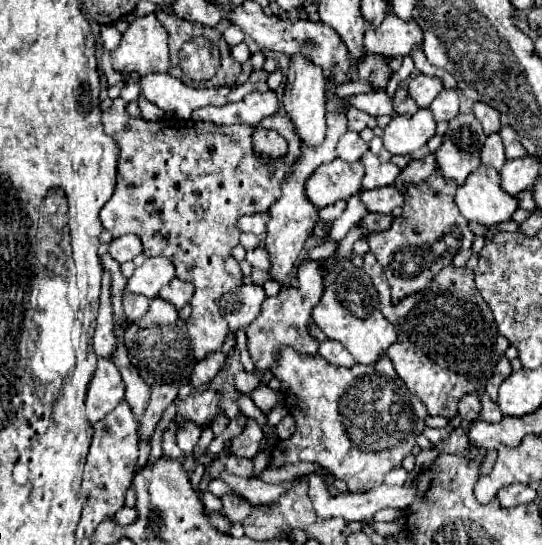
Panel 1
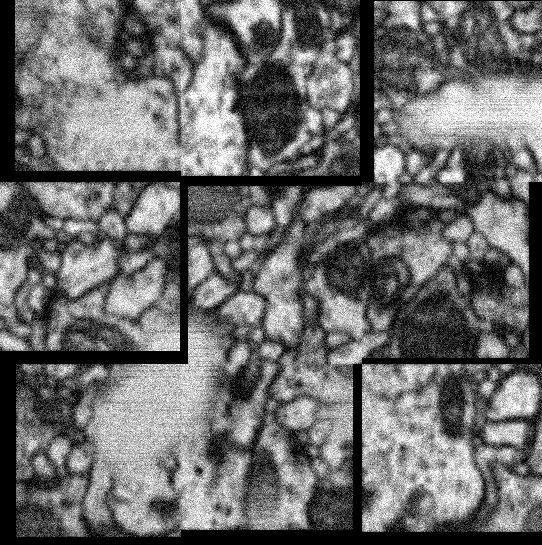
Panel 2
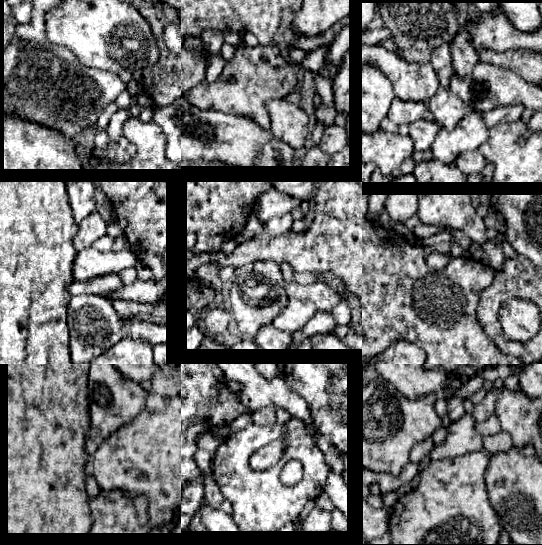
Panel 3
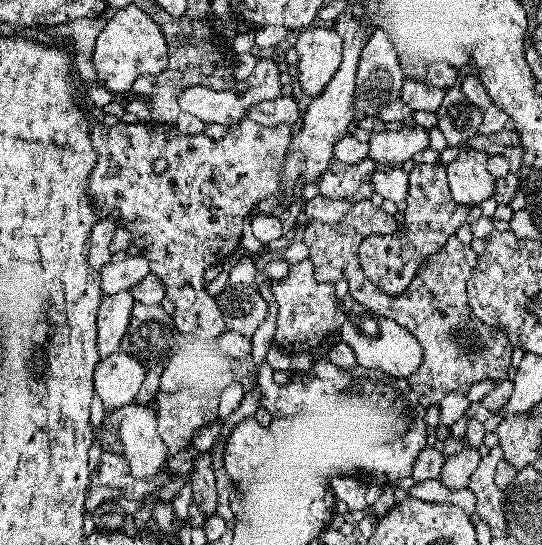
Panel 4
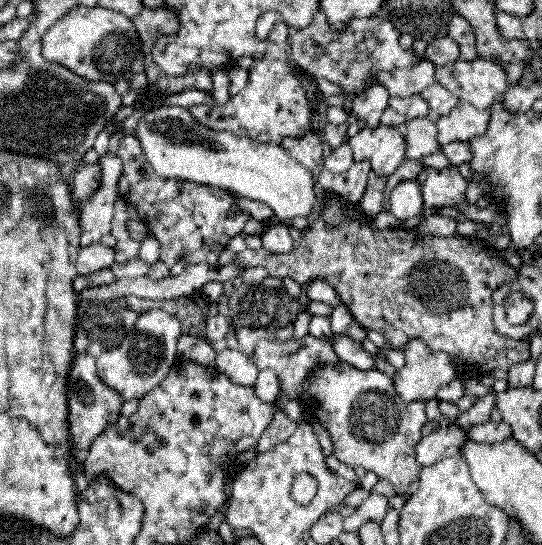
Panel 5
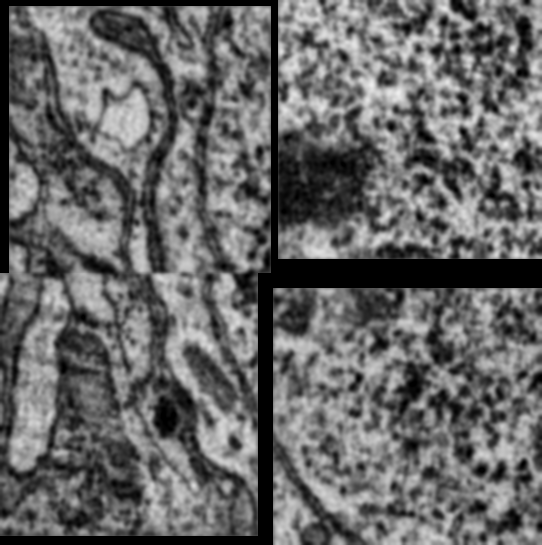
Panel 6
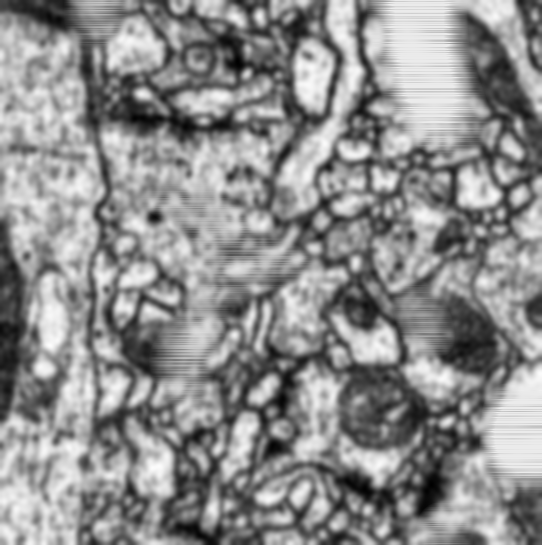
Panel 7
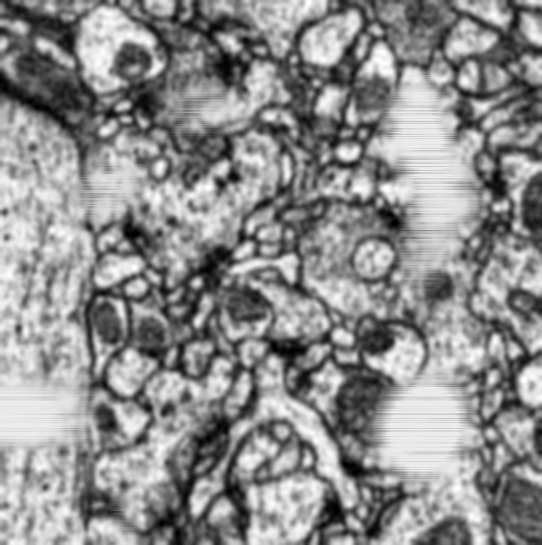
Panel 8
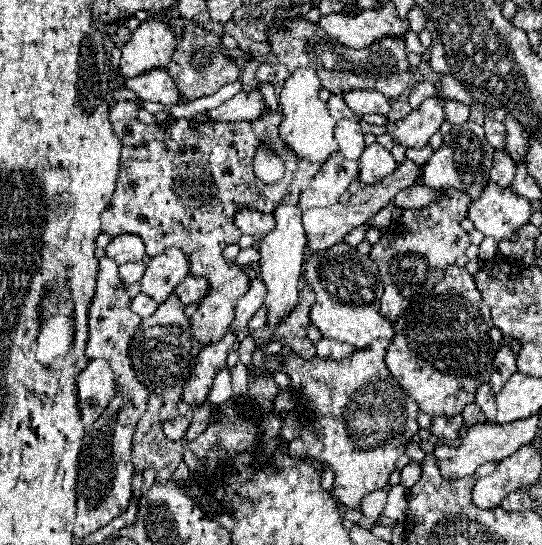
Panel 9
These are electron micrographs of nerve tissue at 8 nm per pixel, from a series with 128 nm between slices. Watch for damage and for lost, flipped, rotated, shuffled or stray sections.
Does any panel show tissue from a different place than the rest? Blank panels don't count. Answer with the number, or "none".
6

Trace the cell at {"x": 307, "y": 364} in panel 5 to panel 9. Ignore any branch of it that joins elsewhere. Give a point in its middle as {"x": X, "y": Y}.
{"x": 213, "y": 356}

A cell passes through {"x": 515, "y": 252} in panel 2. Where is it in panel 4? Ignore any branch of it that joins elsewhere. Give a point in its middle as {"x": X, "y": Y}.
{"x": 471, "y": 185}

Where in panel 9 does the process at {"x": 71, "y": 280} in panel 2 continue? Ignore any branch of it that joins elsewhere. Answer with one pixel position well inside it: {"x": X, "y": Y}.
{"x": 486, "y": 442}

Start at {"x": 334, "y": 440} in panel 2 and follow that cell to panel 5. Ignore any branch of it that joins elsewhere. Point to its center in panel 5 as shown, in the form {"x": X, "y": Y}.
{"x": 97, "y": 257}

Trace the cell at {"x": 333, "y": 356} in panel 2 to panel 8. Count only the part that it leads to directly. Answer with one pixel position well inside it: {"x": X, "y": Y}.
{"x": 346, "y": 357}

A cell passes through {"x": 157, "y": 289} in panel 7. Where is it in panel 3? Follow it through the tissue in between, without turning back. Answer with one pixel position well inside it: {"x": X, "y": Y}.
{"x": 104, "y": 285}

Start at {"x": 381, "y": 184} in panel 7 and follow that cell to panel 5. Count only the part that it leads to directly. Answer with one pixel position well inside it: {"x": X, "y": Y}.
{"x": 407, "y": 202}

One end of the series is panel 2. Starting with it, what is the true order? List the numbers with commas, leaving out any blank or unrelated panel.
2, 9, 1, 7, 4, 8, 3, 5

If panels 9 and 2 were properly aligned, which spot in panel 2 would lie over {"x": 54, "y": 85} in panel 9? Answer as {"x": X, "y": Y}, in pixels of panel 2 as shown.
{"x": 415, "y": 435}

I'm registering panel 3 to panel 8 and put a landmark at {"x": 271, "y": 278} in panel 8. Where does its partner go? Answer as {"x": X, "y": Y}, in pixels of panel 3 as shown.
{"x": 277, "y": 263}

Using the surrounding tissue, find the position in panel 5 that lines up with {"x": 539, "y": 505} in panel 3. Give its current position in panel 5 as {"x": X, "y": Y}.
{"x": 538, "y": 506}

